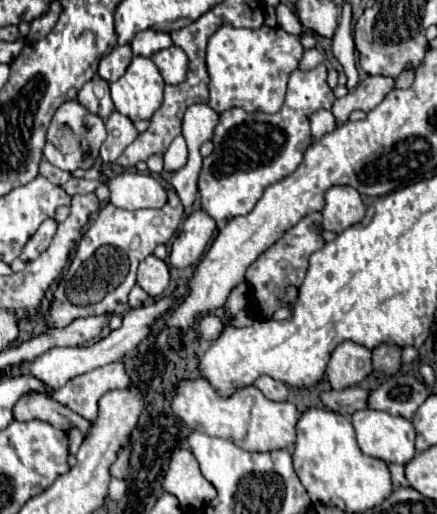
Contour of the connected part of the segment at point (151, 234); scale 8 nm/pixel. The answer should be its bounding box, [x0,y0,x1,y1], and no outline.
[45,190,183,328]

